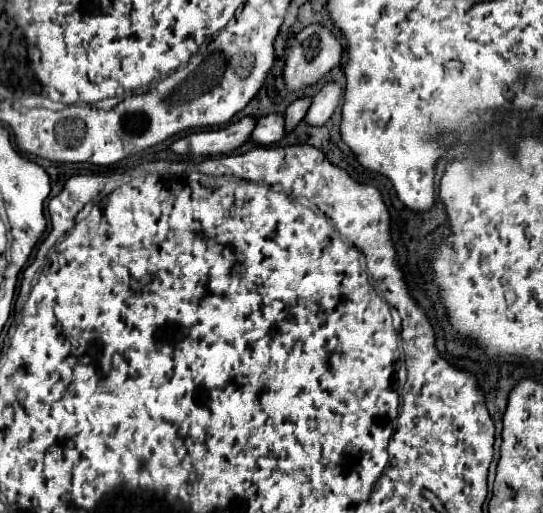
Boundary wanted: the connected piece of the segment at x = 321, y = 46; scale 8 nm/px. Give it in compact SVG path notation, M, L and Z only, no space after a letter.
M309 24L305 26L291 42L287 48L287 62L285 62L285 84L289 90L301 90L309 84L315 84L319 78L323 78L331 68L335 68L341 62L343 46L335 38L335 34L325 28L323 24Z

